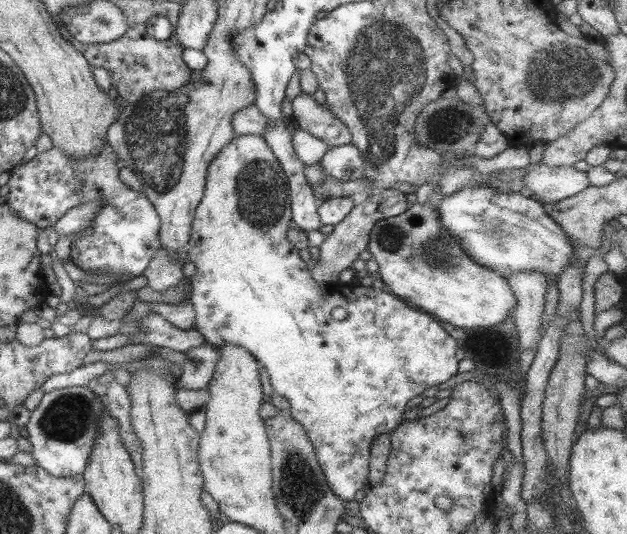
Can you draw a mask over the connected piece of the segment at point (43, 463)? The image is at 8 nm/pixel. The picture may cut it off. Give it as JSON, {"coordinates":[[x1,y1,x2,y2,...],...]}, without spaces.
{"coordinates":[[91,385,55,389,45,393,27,423,33,458,51,476,82,475,90,461,92,448,100,435,100,420,106,412,105,401,91,390]]}

